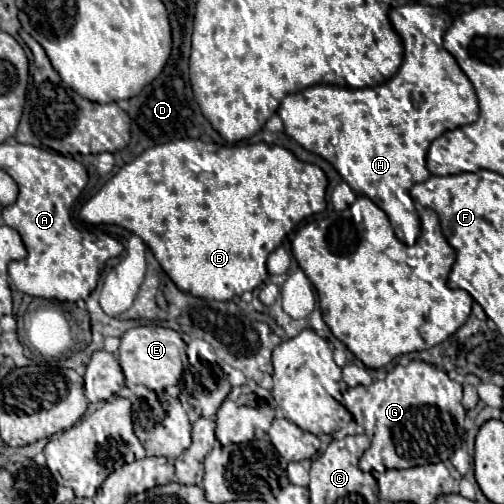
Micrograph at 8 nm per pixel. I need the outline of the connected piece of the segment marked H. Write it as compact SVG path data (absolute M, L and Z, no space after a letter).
M404 4L404 6L394 6L390 10L390 22L392 22L394 30L400 34L402 44L406 48L404 62L394 78L390 78L384 86L360 88L360 90L324 86L324 84L310 86L300 92L288 94L280 102L278 114L284 122L286 134L290 138L294 138L306 150L326 158L340 172L344 182L348 182L356 194L368 196L376 206L380 206L388 214L398 240L412 246L416 242L416 238L420 236L420 216L410 198L410 188L416 182L424 182L430 178L430 172L426 168L428 144L434 138L438 138L444 130L454 130L464 124L476 122L478 98L476 98L472 82L460 70L454 56L442 48L444 32L454 22L454 16L450 12L428 6L428 4Z

